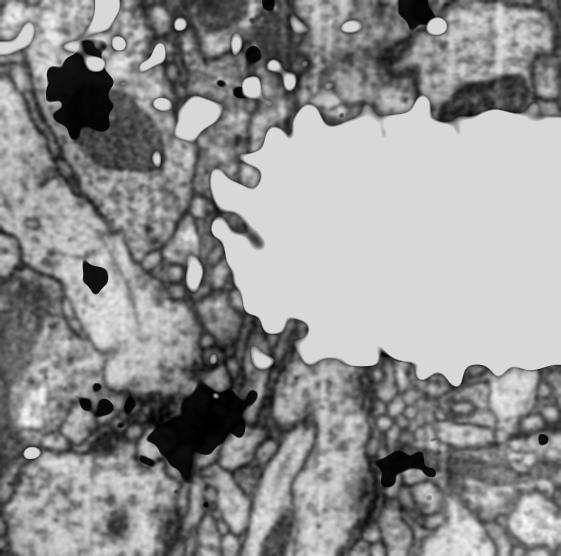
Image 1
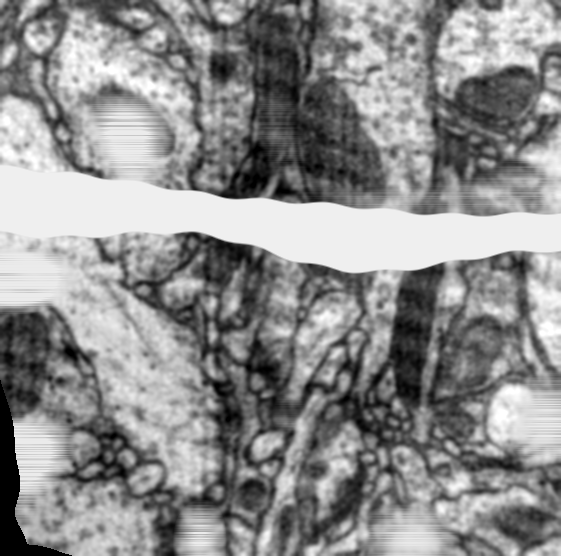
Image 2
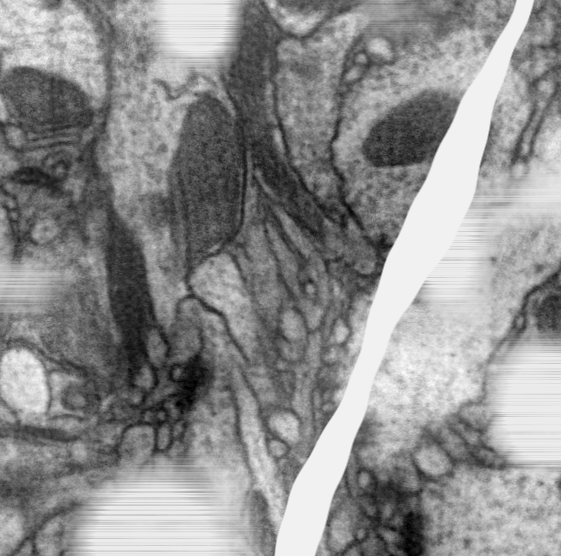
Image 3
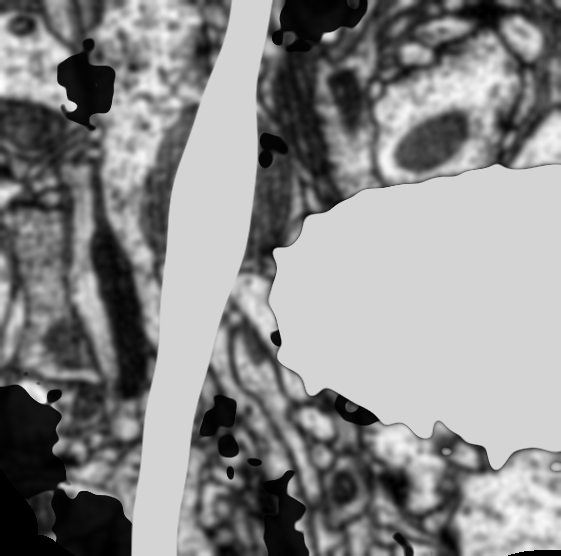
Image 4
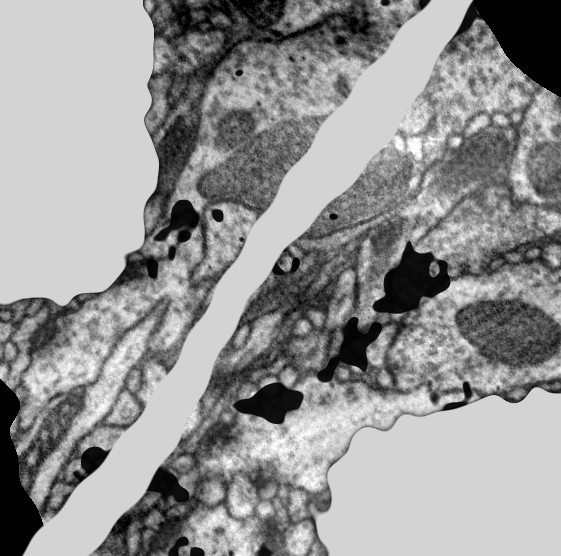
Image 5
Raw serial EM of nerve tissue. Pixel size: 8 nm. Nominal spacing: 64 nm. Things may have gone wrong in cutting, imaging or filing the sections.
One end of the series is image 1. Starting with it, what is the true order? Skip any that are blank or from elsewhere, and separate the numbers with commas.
1, 5, 3, 2, 4

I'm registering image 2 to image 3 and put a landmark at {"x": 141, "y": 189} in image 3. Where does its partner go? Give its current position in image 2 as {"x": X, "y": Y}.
{"x": 405, "y": 170}

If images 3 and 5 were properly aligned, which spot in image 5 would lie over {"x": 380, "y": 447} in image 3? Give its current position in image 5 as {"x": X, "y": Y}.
{"x": 220, "y": 455}

